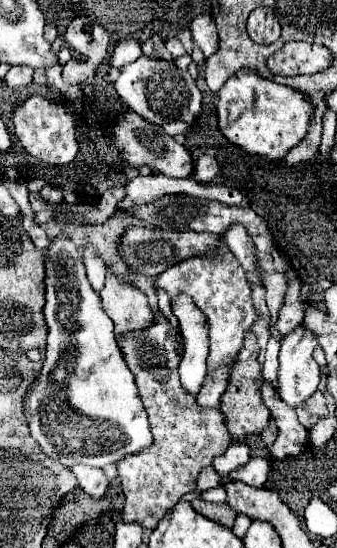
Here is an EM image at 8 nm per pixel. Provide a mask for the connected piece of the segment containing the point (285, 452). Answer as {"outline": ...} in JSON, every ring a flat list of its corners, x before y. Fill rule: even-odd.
{"outline":[[262,379,262,401,270,409,272,419,278,427,276,441,270,447,270,453,278,461,288,461,294,459,304,445,308,443,308,431,298,423,296,411,288,407,278,395,276,389]]}

